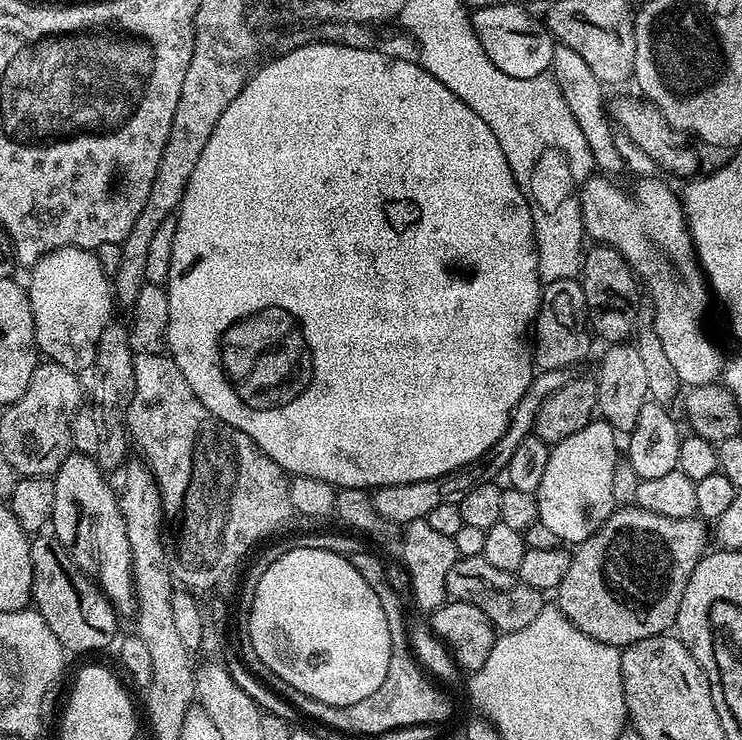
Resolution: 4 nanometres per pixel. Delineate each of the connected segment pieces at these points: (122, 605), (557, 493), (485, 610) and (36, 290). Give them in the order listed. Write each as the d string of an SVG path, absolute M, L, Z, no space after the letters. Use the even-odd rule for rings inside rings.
M72 450L61 468L54 475L54 510L50 521L51 535L70 554L70 558L87 576L100 586L105 598L111 602L121 617L136 615L136 583L132 577L132 551L126 534L126 522L122 518L120 501L114 488L104 481L105 473L91 455Z
M594 418L589 424L582 426L582 430L578 430L578 434L570 434L570 438L562 438L562 442L551 445L548 461L546 462L546 471L542 473L542 486L538 486L534 495L539 523L546 525L556 535L557 541L568 546L582 543L586 538L593 536L608 521L610 514L616 511L618 507L618 501L616 501L616 439L618 439L618 433L615 428L610 427L607 420Z
M461 556L450 566L446 573L446 590L453 600L470 602L470 606L478 606L486 618L496 628L497 633L503 634L522 630L538 618L538 614L546 607L545 597L526 582L522 582L514 572L498 570L490 566L484 556Z
M59 248L42 257L37 264L31 265L32 277L26 280L30 310L34 314L36 327L36 346L44 352L49 361L60 364L73 370L91 369L96 361L96 347L98 338L102 338L105 328L108 327L114 305L114 293L110 274L98 262L95 251L87 248Z

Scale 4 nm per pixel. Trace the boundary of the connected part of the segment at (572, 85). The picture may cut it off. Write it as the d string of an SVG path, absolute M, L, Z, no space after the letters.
M561 43L553 47L550 75L558 82L558 90L562 90L562 98L566 98L570 106L570 114L574 114L574 122L578 122L578 130L586 134L593 165L604 174L624 172L626 167L622 155L618 154L617 147L614 146L614 124L606 107L606 100L604 104L605 84L594 76L593 71L586 66L585 59L577 51Z

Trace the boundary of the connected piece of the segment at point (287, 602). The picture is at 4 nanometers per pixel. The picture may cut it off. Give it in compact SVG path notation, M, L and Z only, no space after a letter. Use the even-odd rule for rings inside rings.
M291 549L282 554L258 582L252 609L246 615L248 641L263 667L274 670L282 682L290 682L294 690L310 694L318 702L334 706L350 706L370 698L386 678L390 665L391 640L386 617L378 595L358 574L351 559L328 550Z

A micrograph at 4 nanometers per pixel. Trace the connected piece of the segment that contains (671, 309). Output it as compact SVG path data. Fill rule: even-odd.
M593 174L584 181L582 187L579 189L580 205L582 206L582 218L584 219L584 230L589 237L593 236L593 241L596 244L609 244L614 250L618 250L618 254L622 254L622 258L626 258L626 262L630 267L638 273L639 279L652 291L650 294L650 301L654 306L654 324L657 328L659 341L662 342L662 347L666 350L667 359L671 361L671 365L674 366L675 373L678 374L681 385L695 386L698 384L711 384L721 379L724 370L724 361L726 359L725 353L720 353L720 348L711 340L710 337L704 333L704 311L708 308L708 296L710 300L710 289L706 283L706 277L696 259L696 248L692 244L692 236L688 232L688 220L684 216L684 206L681 197L668 184L663 184L659 178L640 178L635 181L636 189L633 190L632 196L628 192L623 192L618 185L615 184L615 179L609 178L604 174ZM660 251L664 254L665 258L676 267L676 274L672 272L660 272Z

